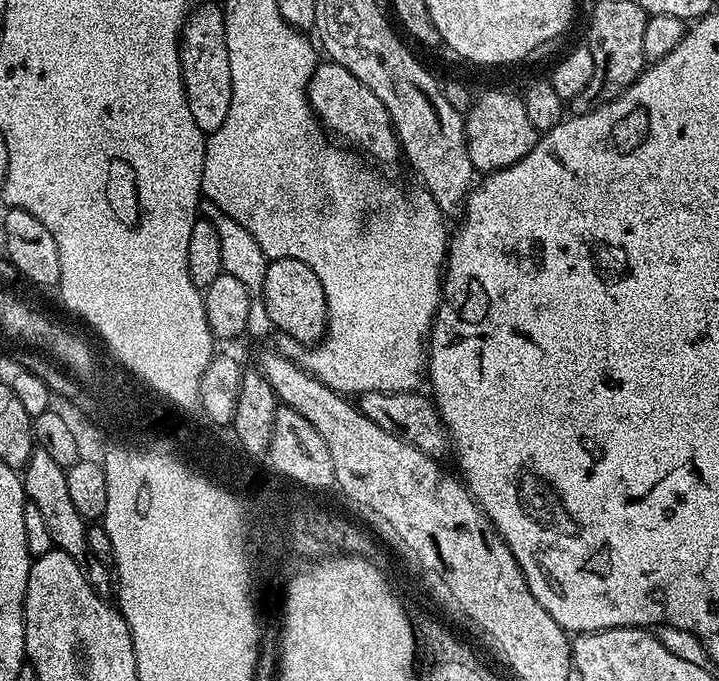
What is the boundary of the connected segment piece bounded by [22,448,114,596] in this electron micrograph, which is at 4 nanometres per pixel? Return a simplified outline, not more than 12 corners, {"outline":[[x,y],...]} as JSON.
{"outline":[[36,448],[22,469],[25,497],[53,545],[70,554],[100,595],[114,582],[88,551],[66,470]]}

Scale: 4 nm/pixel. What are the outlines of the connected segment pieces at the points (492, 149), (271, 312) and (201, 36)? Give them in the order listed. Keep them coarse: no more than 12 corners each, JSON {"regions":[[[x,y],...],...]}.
{"regions":[[[484,92],[464,116],[477,173],[514,166],[538,133],[519,95]],[[267,261],[263,302],[275,331],[315,345],[328,327],[318,274]],[[199,4],[180,31],[190,115],[204,133],[230,111],[223,7]]]}

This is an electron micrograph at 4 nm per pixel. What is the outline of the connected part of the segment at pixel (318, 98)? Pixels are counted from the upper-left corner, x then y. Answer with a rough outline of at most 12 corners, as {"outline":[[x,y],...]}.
{"outline":[[317,63],[308,102],[321,125],[380,164],[401,159],[378,94]]}

